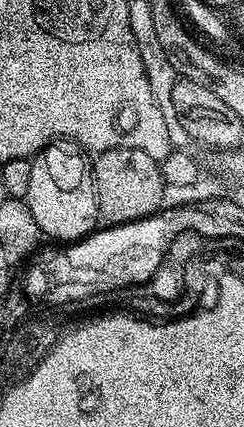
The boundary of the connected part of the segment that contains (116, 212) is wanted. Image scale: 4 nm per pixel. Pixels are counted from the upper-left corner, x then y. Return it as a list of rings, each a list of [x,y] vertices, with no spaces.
[[[134,147],[107,149],[95,154],[90,164],[100,217],[106,219],[108,225],[125,225],[148,217],[151,213],[160,212],[165,204],[166,186],[160,170],[160,162],[150,159],[146,151]]]

